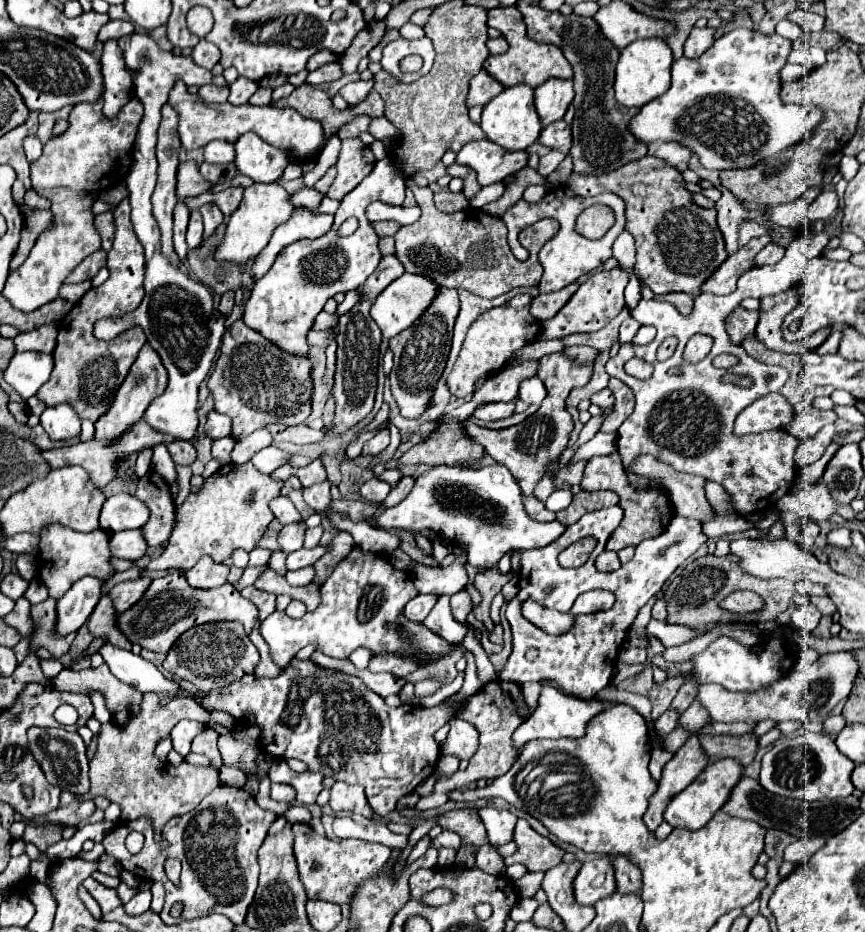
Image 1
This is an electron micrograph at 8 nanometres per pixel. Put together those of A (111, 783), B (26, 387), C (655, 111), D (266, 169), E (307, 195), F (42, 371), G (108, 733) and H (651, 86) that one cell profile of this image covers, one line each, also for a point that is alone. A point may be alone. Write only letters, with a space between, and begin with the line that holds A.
A G
B F
C
D
E
H

